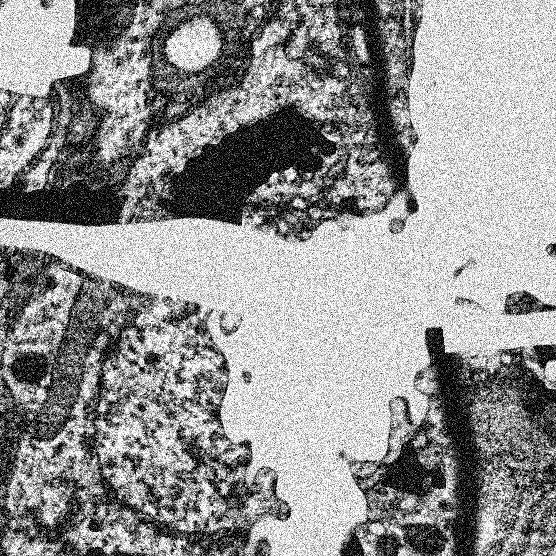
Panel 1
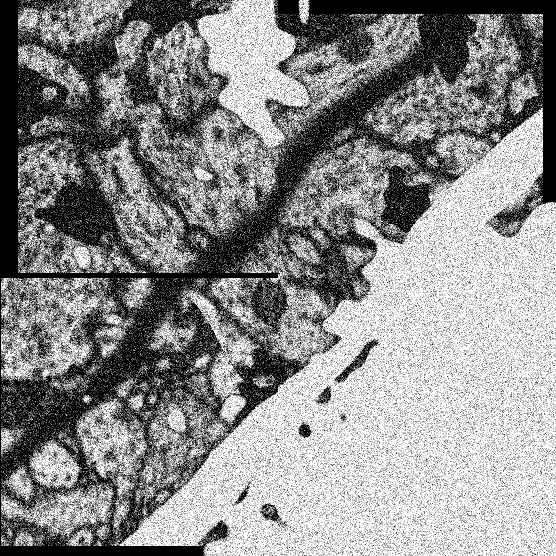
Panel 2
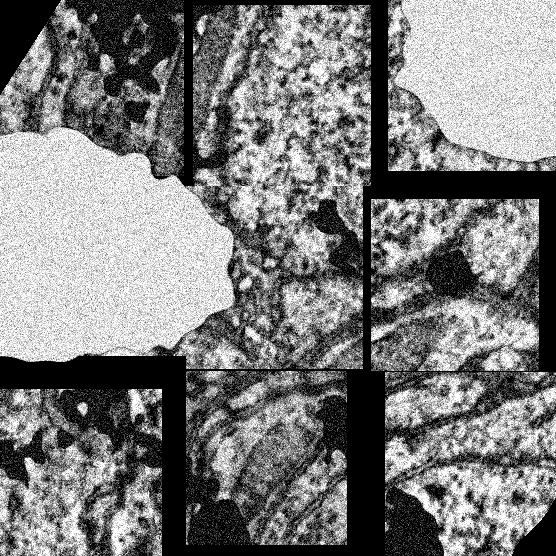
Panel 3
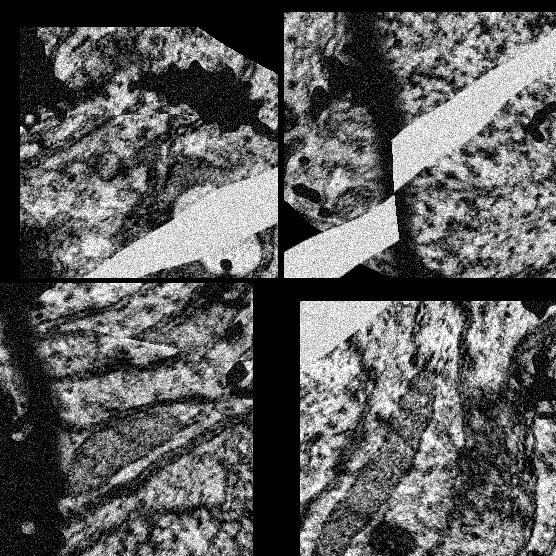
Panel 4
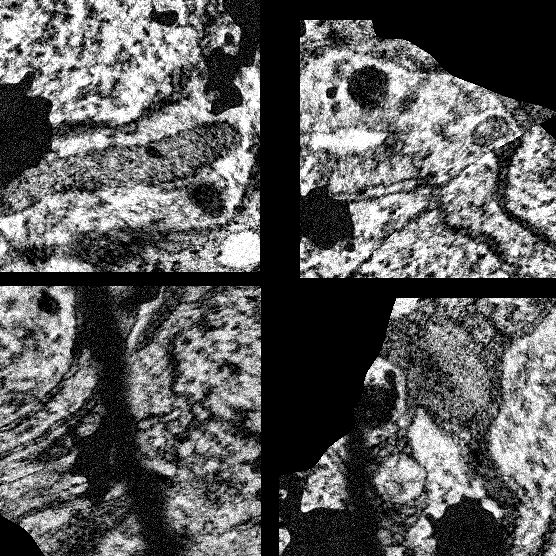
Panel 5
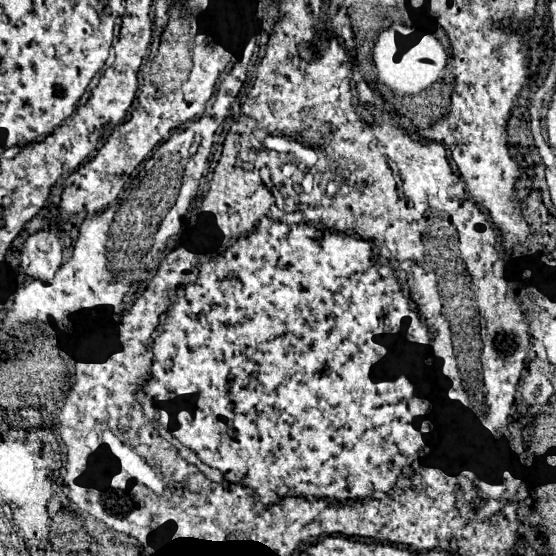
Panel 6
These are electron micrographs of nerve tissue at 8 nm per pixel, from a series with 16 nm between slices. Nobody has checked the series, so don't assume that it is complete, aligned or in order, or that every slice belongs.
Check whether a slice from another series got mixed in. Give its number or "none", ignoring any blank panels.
2

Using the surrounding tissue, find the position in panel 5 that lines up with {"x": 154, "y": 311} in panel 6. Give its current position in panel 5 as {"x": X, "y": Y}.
{"x": 536, "y": 535}

